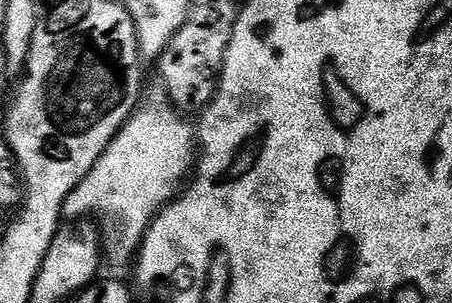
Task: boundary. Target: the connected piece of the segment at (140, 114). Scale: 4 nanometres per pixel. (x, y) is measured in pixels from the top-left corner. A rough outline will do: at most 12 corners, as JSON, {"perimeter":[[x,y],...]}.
{"perimeter":[[163,86],[64,202],[129,266],[198,151]]}

